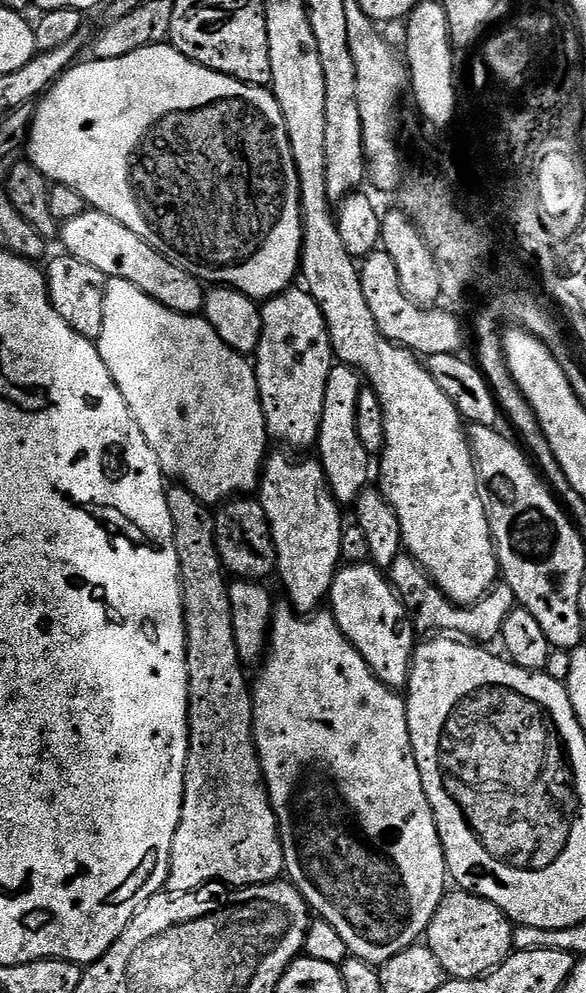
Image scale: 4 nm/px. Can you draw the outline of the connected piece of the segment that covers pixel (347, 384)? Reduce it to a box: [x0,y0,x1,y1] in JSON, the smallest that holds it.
[318,363,370,506]

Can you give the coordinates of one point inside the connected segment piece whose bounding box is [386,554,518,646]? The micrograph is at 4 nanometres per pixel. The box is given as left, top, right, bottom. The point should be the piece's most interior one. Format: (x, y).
(429, 608)

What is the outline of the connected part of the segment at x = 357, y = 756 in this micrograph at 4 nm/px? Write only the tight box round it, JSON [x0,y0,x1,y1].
[250,606,450,966]

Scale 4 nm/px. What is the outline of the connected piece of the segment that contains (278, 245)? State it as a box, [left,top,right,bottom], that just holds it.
[26,43,304,302]

